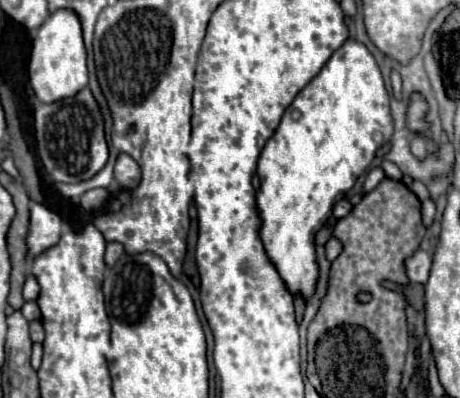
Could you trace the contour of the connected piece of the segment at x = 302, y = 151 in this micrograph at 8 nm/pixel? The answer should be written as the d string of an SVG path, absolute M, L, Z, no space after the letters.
M357 41L343 43L331 55L325 67L299 91L291 107L301 111L301 119L293 121L287 111L275 135L263 147L257 163L257 175L261 179L261 185L255 201L261 221L259 239L263 243L267 259L275 265L287 291L307 301L315 295L319 279L315 233L325 225L327 217L331 217L335 203L343 199L343 195L355 185L357 177L369 167L375 157L375 151L389 141L393 133L393 121L389 113L389 95L381 71L367 47Z

